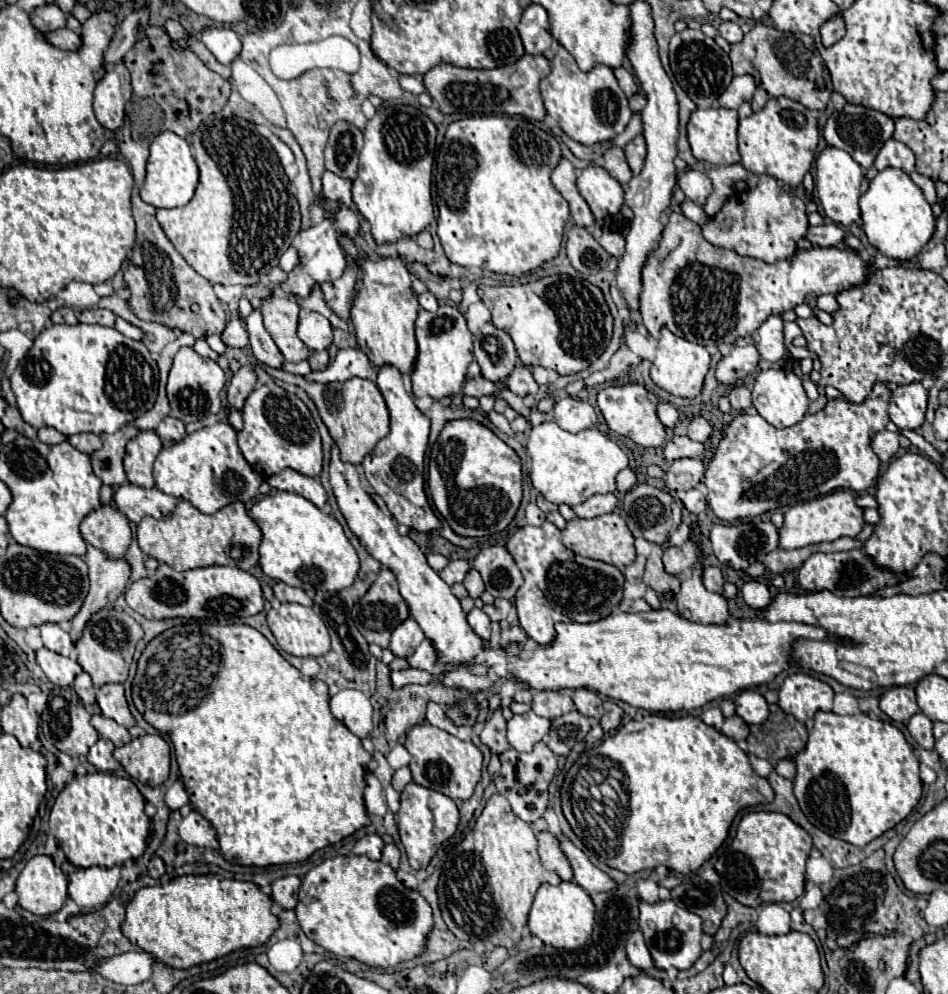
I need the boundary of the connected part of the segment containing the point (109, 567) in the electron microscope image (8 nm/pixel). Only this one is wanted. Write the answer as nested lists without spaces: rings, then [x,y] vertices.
[[[88,546],[88,554],[84,556],[84,560],[90,568],[90,592],[80,612],[70,620],[72,642],[82,636],[82,630],[94,612],[116,602],[130,580],[130,566],[126,564],[126,560],[108,560],[106,554],[94,546]]]

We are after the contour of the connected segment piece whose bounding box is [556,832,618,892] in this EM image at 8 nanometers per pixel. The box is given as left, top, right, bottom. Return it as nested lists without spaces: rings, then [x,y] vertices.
[[[560,832],[560,834],[556,834],[556,838],[560,842],[562,852],[566,852],[566,858],[574,870],[574,880],[578,886],[582,886],[586,892],[608,892],[608,890],[618,888],[618,884],[608,874],[604,874],[600,868],[596,868],[588,860],[588,856],[568,840],[568,836],[564,836]]]

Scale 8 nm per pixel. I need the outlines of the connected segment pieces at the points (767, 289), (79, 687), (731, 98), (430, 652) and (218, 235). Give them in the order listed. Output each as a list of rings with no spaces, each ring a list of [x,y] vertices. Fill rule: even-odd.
[[[672,212],[668,224],[664,226],[664,238],[656,252],[650,254],[648,262],[642,268],[642,294],[640,294],[640,314],[650,336],[660,338],[660,328],[666,326],[676,336],[686,338],[688,342],[696,342],[702,346],[718,346],[722,342],[732,344],[738,338],[750,336],[756,332],[770,314],[782,314],[792,310],[798,304],[816,302],[822,294],[836,294],[854,286],[862,286],[866,278],[874,272],[870,262],[862,258],[858,250],[852,248],[810,248],[796,250],[792,258],[778,260],[774,264],[766,264],[758,258],[740,256],[726,248],[716,248],[700,232],[700,226],[688,220],[682,212]]]
[[[86,672],[78,674],[78,678],[74,680],[74,690],[76,694],[80,696],[80,700],[84,704],[94,704],[96,702],[96,692],[94,692],[94,686],[92,686],[92,680]]]
[[[736,76],[732,80],[732,84],[722,92],[722,96],[718,98],[722,108],[738,108],[742,102],[750,102],[752,94],[754,94],[756,82],[750,76]]]
[[[428,638],[422,640],[422,644],[416,648],[416,652],[412,656],[406,658],[408,664],[412,668],[420,668],[420,670],[426,670],[434,676],[440,676],[444,674],[446,670],[454,670],[454,664],[438,664],[438,652],[434,650],[432,642]]]
[[[234,114],[208,116],[192,134],[192,150],[200,168],[200,182],[194,198],[182,208],[160,208],[156,218],[174,248],[210,284],[252,286],[278,264],[280,256],[290,248],[294,236],[300,232],[302,216],[294,194],[288,190],[290,180],[268,138],[264,138],[252,122]]]

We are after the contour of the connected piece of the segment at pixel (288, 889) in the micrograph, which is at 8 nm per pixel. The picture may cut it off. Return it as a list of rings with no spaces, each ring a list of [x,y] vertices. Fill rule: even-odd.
[[[284,876],[272,882],[272,900],[280,904],[284,910],[290,910],[298,902],[300,878],[298,876]]]

